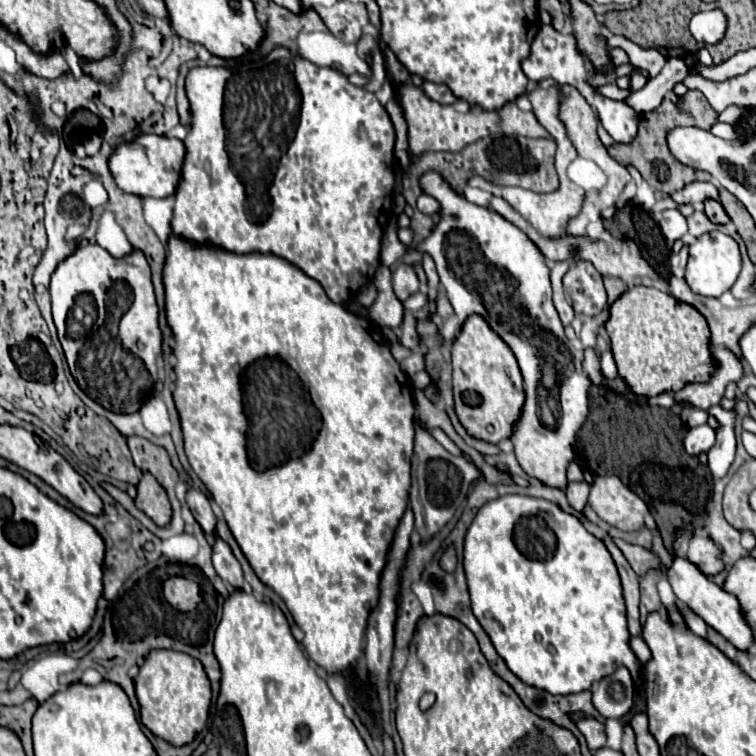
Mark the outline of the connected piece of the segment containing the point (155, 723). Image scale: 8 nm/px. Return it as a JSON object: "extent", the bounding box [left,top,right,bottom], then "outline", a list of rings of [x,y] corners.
{"extent":[136,650,212,746],"outline":[[[152,650],[140,666],[140,674],[136,678],[136,694],[140,702],[142,724],[154,736],[164,738],[172,746],[190,744],[208,722],[212,704],[210,680],[202,664],[184,652]]]}

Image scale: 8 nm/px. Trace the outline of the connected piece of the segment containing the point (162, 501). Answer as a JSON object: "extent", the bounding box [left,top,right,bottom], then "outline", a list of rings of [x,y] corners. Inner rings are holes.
{"extent":[136,472,172,526],"outline":[[[144,472],[140,482],[138,482],[138,496],[136,496],[136,506],[146,512],[158,526],[170,524],[172,518],[172,506],[168,500],[166,490],[158,484],[158,480],[150,474]]]}

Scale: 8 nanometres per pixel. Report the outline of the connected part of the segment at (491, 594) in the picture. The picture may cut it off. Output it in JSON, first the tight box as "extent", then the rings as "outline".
{"extent":[464,494,644,696],"outline":[[[516,494],[496,498],[480,508],[466,532],[464,570],[474,616],[508,668],[522,682],[550,694],[568,696],[590,690],[592,682],[626,666],[637,687],[643,686],[644,668],[630,648],[616,564],[612,564],[606,544],[590,534],[576,516],[562,512],[556,504],[542,498]]]}

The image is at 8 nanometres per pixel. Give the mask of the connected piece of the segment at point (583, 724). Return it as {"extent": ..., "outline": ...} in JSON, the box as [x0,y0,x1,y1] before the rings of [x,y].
{"extent":[578,718,606,752],"outline":[[[584,718],[578,722],[580,732],[586,736],[586,742],[590,746],[592,752],[600,750],[606,744],[606,732],[604,732],[604,724],[598,722],[596,718]]]}

